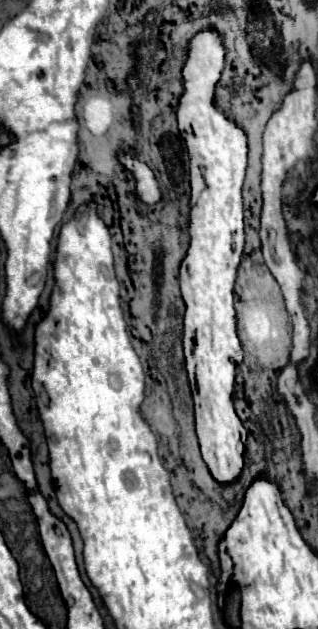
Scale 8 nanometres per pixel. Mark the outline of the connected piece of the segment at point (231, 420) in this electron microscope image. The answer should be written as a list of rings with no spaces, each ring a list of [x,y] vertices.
[[[209,27],[193,35],[187,47],[187,61],[183,65],[183,95],[177,105],[177,121],[181,137],[185,139],[189,151],[189,179],[191,179],[191,211],[189,211],[189,249],[181,263],[181,295],[185,301],[185,329],[183,329],[183,347],[185,347],[185,367],[191,383],[191,393],[195,401],[195,423],[197,437],[201,445],[203,461],[209,467],[211,477],[221,485],[237,483],[245,467],[245,447],[249,431],[241,423],[235,411],[235,375],[237,367],[243,363],[243,347],[237,335],[237,317],[235,317],[235,279],[239,263],[243,259],[243,179],[247,169],[247,133],[235,123],[217,103],[215,89],[223,73],[227,57],[227,47],[223,45],[223,35]]]

